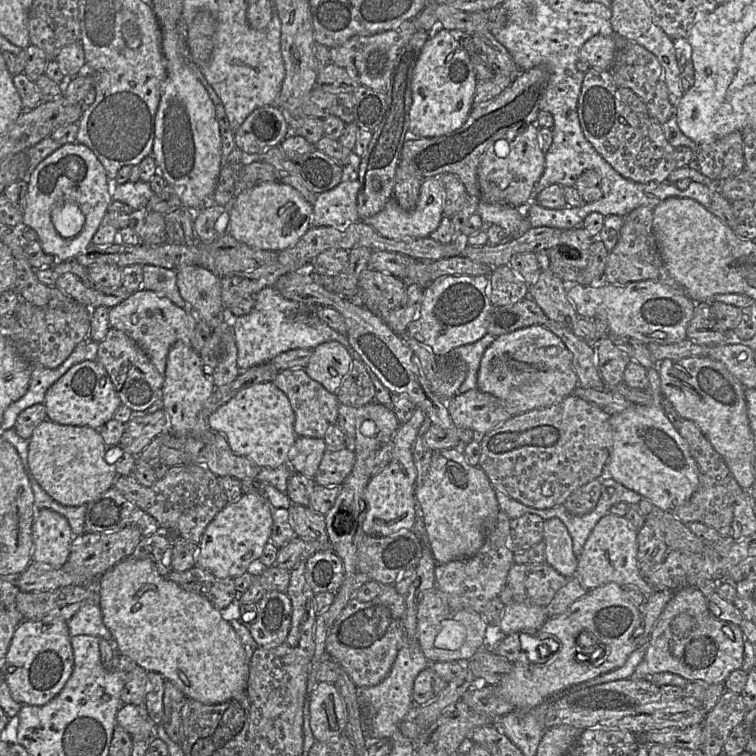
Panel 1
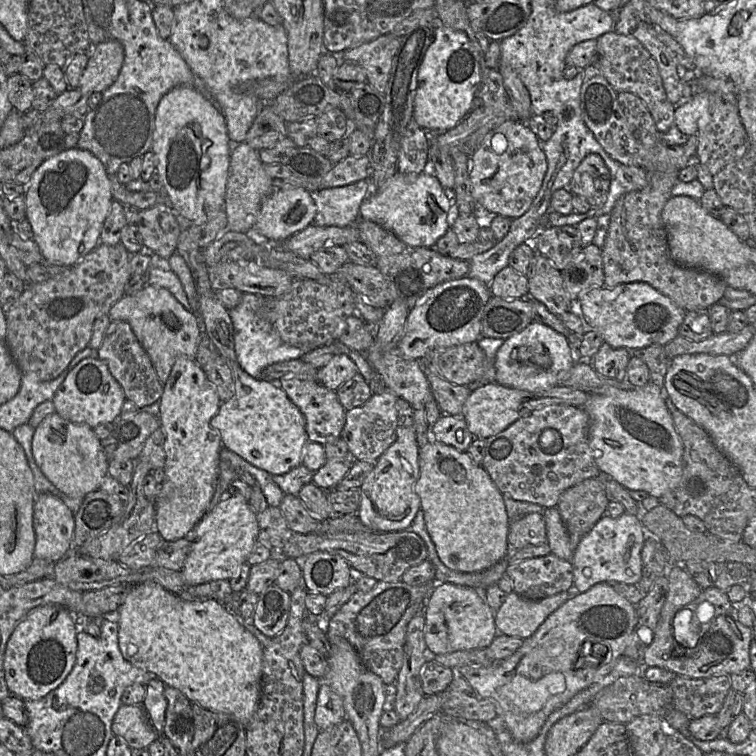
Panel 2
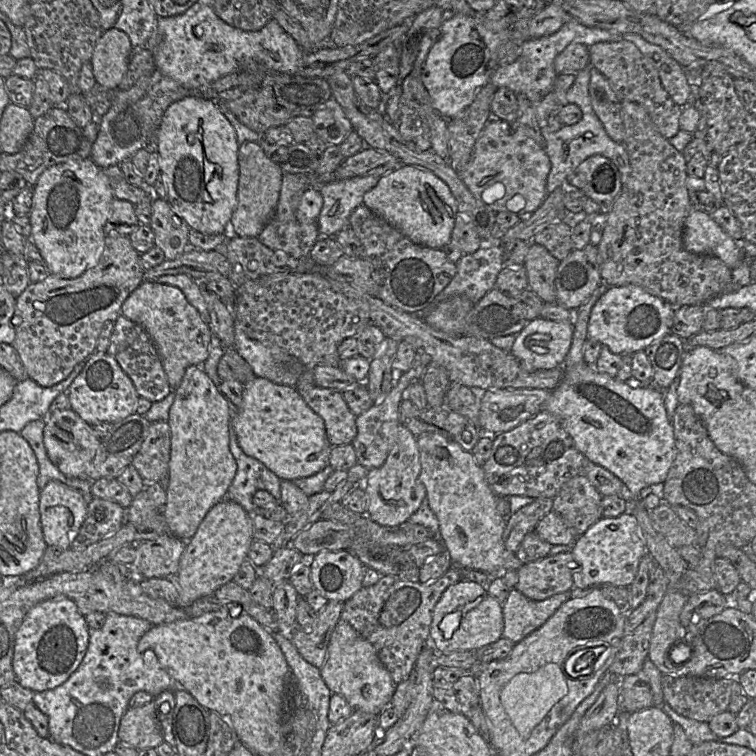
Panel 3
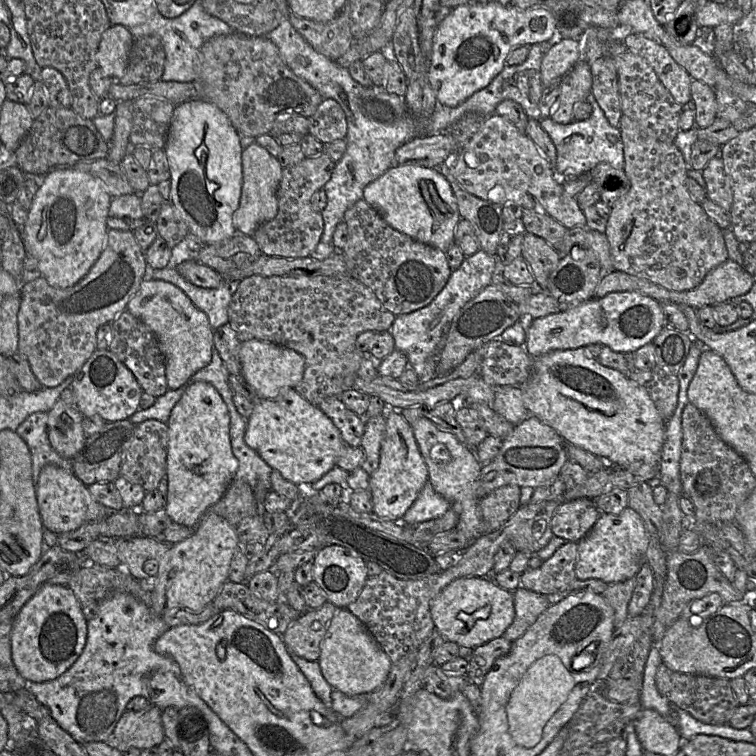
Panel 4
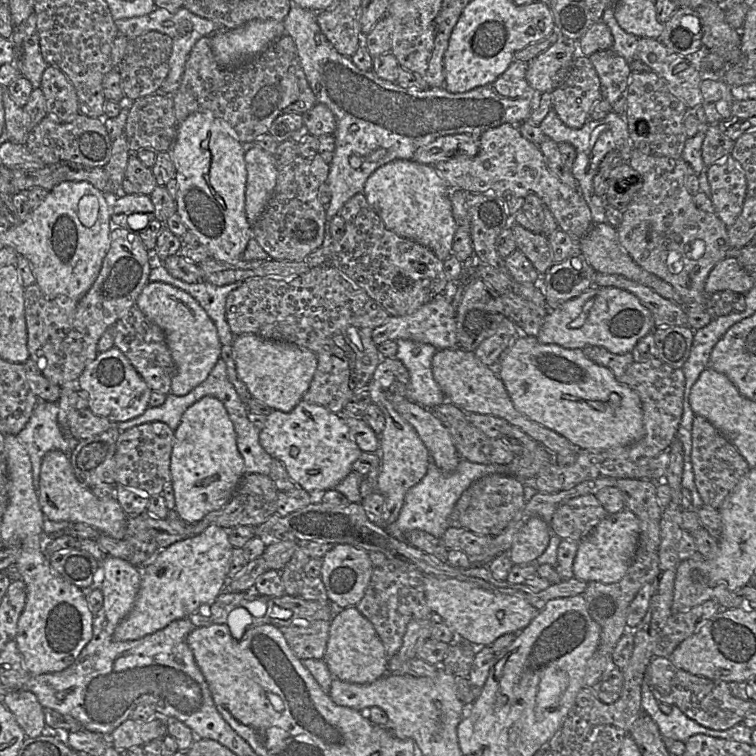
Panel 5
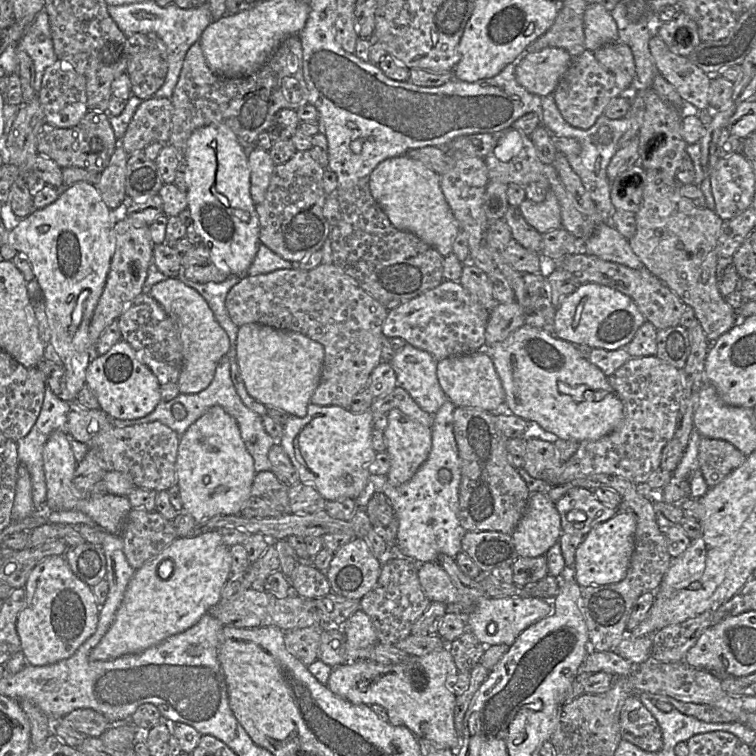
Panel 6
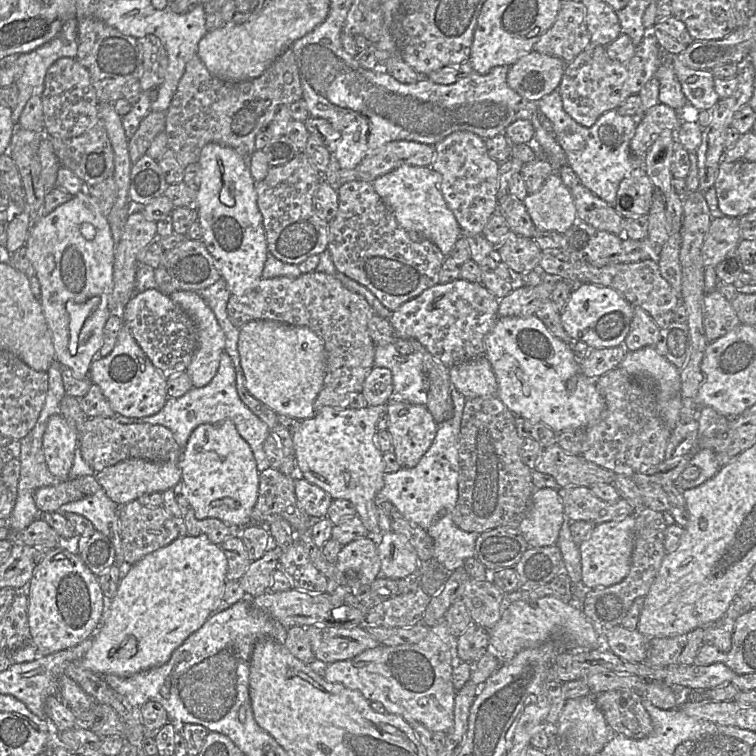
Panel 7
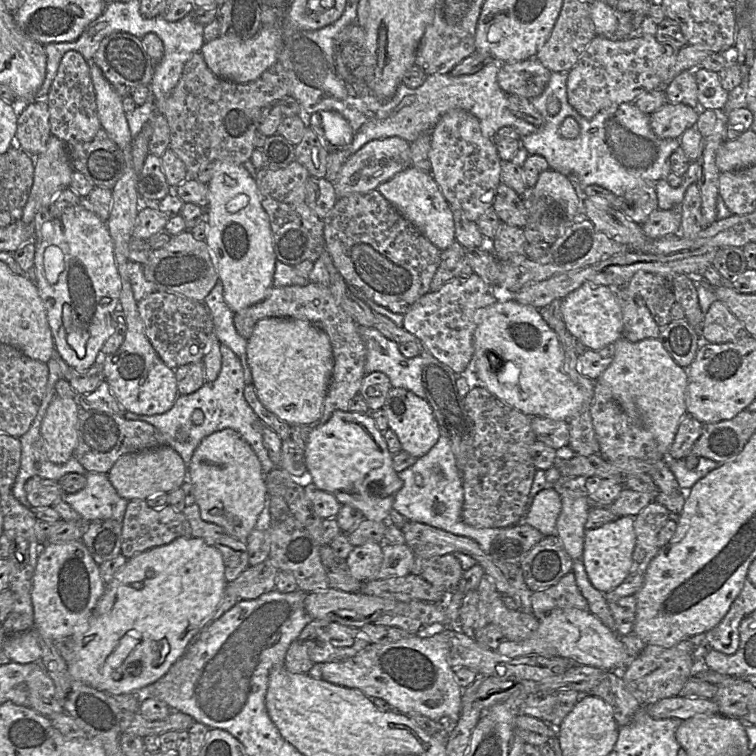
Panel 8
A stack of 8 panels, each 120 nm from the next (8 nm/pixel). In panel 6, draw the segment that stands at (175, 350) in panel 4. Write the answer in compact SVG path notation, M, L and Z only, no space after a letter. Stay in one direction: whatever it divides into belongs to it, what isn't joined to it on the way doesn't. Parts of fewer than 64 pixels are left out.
M168 278L152 286L148 293L166 312L176 327L182 345L182 368L177 381L181 394L196 394L212 381L216 367L230 348L227 333L219 325L205 299L179 278Z

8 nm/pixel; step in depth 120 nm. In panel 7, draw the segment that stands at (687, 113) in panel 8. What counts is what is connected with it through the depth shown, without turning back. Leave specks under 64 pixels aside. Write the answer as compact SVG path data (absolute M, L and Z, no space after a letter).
M659 103L652 107L638 121L635 135L630 142L631 152L637 157L644 156L661 132L666 129L677 131L682 121L680 113L666 104Z

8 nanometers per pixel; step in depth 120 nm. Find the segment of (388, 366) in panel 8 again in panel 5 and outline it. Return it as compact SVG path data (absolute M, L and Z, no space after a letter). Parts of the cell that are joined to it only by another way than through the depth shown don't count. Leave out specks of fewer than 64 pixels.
M398 339L396 342L396 358L405 365L410 376L406 384L406 398L429 410L443 403L451 403L432 373L432 359L438 350L431 344L412 340Z

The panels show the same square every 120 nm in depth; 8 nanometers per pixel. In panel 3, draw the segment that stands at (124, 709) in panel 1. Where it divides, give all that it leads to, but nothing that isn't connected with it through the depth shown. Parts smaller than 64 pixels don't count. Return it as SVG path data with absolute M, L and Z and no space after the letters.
M153 701L126 710L120 721L118 739L136 750L156 748L163 742Z

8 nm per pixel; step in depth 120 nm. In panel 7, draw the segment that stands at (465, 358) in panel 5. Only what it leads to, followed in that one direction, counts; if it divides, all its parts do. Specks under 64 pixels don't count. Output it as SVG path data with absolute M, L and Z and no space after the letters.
M485 355L455 364L449 368L451 384L467 399L497 393L497 380Z

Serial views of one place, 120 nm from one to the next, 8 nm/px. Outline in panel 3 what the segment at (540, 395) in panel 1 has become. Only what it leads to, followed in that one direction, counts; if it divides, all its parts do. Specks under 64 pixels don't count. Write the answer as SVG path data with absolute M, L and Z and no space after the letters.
M538 317L517 334L510 352L529 372L563 366L573 332L570 320L556 322Z

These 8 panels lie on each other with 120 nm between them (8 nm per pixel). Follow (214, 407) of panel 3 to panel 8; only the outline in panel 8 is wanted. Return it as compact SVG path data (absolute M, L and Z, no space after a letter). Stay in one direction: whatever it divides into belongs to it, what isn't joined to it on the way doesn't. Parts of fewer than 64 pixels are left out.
M231 428L214 432L205 437L193 453L188 465L187 480L193 486L195 504L200 507L202 520L223 527L226 534L246 543L247 537L255 529L258 517L269 497L261 462L248 442Z

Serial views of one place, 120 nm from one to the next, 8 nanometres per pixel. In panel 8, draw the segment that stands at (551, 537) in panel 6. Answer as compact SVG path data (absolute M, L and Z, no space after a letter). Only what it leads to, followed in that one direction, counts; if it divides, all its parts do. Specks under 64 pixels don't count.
M553 487L545 488L533 498L521 523L531 525L545 537L556 535L556 522L561 509L559 492Z

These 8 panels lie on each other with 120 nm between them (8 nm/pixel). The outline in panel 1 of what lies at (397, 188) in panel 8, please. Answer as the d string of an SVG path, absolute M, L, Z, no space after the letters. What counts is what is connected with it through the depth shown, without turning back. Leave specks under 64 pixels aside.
M430 177L422 180L416 206L413 210L404 210L394 197L390 198L384 208L376 215L360 220L370 225L382 237L387 239L424 238L435 231L443 217L444 191L440 180Z

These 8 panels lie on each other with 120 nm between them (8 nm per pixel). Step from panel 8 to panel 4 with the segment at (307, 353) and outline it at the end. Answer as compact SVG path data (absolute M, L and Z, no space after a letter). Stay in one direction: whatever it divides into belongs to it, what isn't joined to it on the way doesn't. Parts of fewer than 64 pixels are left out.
M253 339L241 343L239 358L241 374L259 399L274 399L282 388L295 388L303 379L305 359L290 348Z

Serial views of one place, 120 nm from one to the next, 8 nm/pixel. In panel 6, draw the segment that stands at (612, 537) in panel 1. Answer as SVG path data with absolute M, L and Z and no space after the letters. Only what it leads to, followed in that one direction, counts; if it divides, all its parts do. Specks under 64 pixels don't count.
M618 510L609 520L589 531L576 550L574 563L574 579L582 588L618 583L625 578L635 548L636 527L637 522L631 514Z

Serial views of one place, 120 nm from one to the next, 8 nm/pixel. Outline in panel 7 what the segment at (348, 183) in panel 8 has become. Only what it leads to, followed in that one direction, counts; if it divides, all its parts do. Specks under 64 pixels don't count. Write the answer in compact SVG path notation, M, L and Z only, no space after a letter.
M405 140L392 141L369 152L355 171L357 179L373 183L403 165L431 166L434 157L434 146Z

